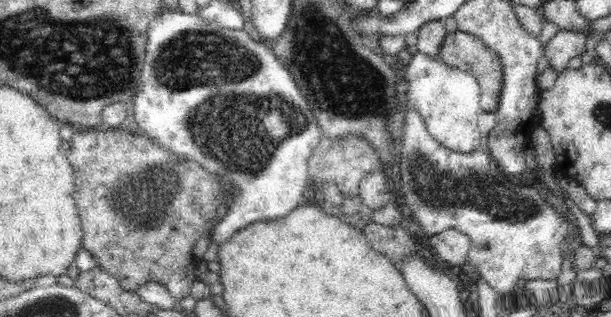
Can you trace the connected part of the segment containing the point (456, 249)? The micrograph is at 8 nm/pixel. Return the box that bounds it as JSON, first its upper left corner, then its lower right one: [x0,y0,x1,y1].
[431,230,472,266]

